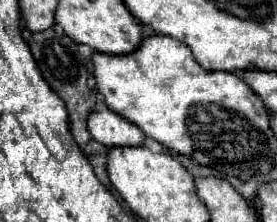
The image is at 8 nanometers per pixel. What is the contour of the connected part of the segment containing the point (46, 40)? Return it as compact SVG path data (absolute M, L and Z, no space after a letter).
M24 28L24 40L28 42L32 56L44 76L44 80L50 84L50 88L66 102L66 108L70 112L70 130L74 140L78 142L80 148L84 148L92 136L88 134L86 118L92 112L92 106L96 104L96 90L94 90L94 80L92 80L92 66L88 60L78 52L78 42L68 38L66 34L58 34L54 28L44 30L44 32L30 32Z

